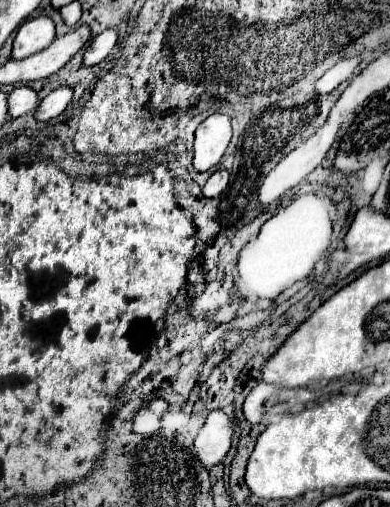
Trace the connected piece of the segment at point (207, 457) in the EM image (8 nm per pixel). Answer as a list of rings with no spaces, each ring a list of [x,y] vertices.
[[[213,410],[205,418],[205,424],[201,426],[193,444],[199,462],[205,468],[213,468],[215,464],[219,464],[231,448],[231,436],[233,428],[227,414],[221,410]]]

